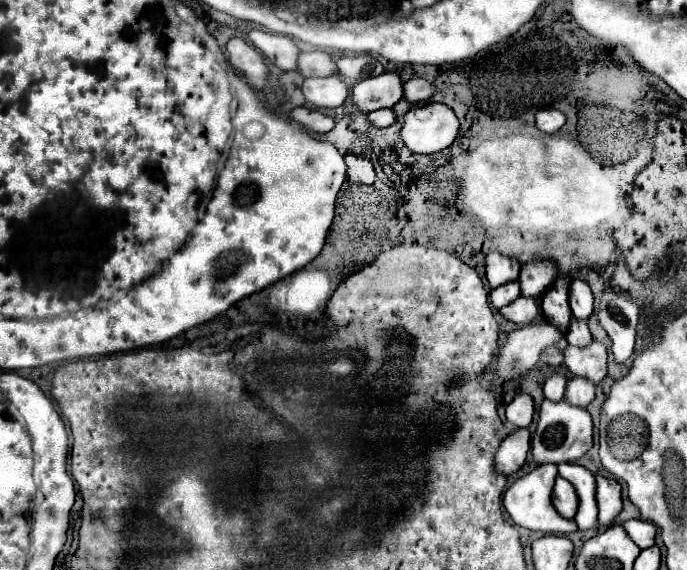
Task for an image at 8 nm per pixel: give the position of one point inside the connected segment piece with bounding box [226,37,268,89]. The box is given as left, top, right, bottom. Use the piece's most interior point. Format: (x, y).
(244, 57)

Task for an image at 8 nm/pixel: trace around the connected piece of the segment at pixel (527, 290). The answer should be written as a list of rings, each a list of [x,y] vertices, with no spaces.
[[[534,261],[522,265],[520,279],[518,279],[522,287],[522,295],[540,299],[544,291],[548,291],[548,287],[554,283],[556,277],[558,277],[558,269],[552,261]]]

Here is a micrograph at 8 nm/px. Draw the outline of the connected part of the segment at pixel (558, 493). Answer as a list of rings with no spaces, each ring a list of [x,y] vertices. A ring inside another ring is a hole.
[[[560,475],[556,477],[556,485],[554,485],[554,493],[552,493],[552,503],[556,507],[556,511],[566,517],[566,519],[572,519],[576,515],[576,509],[578,509],[578,495],[574,491],[574,487],[562,479]]]

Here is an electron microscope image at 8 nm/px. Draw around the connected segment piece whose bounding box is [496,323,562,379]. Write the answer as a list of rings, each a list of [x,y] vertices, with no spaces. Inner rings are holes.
[[[530,323],[512,331],[506,345],[498,353],[496,373],[504,379],[514,379],[528,373],[536,365],[540,353],[546,347],[556,345],[560,337],[562,333],[550,323]]]

